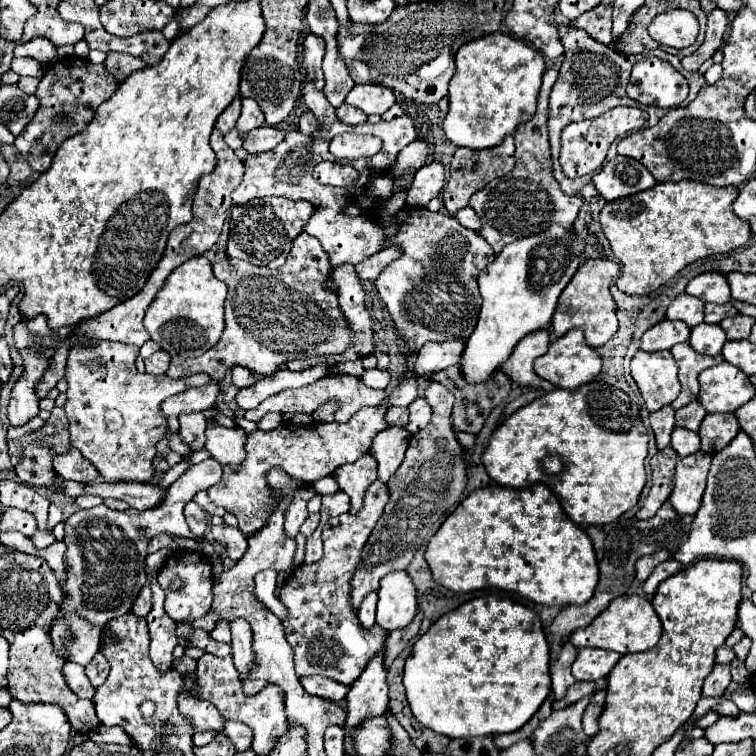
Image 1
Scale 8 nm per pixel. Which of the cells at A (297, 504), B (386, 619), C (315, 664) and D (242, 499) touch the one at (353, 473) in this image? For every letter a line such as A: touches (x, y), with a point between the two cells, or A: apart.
A: apart
B: apart
C: touches (362, 501)
D: touches (350, 462)

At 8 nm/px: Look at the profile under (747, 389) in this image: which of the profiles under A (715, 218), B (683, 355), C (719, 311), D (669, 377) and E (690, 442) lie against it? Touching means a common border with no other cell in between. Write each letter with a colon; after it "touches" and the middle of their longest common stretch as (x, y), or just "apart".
A: apart
B: touches (700, 373)
C: apart
D: apart
E: apart

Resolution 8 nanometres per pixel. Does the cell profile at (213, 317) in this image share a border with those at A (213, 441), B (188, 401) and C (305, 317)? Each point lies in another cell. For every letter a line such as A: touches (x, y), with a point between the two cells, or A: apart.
A: apart
B: apart
C: touches (224, 319)

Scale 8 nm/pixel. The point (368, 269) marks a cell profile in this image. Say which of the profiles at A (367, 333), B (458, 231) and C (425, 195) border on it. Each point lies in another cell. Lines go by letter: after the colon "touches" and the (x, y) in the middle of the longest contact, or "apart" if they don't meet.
A: touches (356, 273)
B: touches (390, 261)
C: apart

